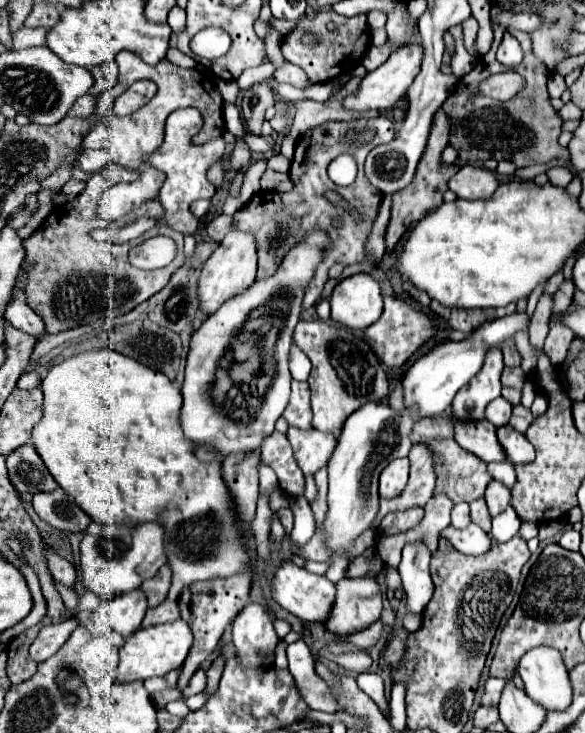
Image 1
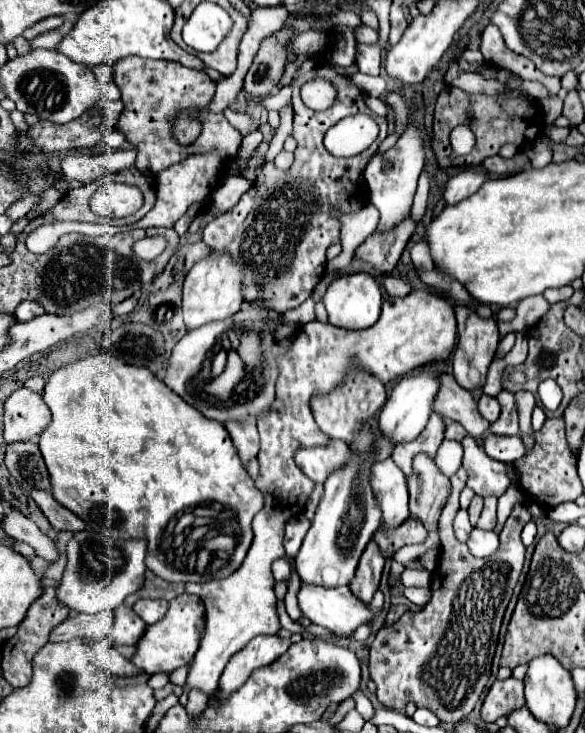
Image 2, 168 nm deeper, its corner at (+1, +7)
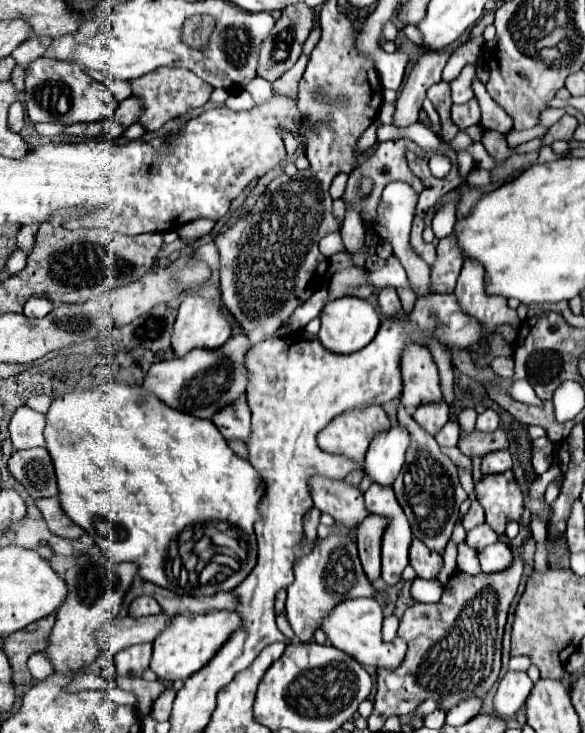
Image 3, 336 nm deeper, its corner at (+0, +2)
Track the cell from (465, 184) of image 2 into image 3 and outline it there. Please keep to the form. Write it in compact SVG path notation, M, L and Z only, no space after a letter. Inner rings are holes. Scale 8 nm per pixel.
M446 203L442 209L436 211L434 215L434 221L432 221L432 229L434 229L434 235L438 239L446 237L452 233L454 229L454 223L456 223L456 205L454 203Z

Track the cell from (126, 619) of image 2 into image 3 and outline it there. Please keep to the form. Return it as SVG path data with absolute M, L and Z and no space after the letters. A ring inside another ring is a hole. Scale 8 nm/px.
M142 643L136 647L128 647L126 651L120 651L116 655L116 675L130 675L130 677L142 677L142 673L148 669L152 659L152 645Z

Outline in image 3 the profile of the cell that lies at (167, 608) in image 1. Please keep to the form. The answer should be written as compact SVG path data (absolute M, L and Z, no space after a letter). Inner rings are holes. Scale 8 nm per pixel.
M136 597L132 603L130 603L130 611L128 611L128 615L130 617L146 617L146 615L156 615L156 613L160 613L162 609L160 609L160 605L156 603L156 599L152 599L152 597Z

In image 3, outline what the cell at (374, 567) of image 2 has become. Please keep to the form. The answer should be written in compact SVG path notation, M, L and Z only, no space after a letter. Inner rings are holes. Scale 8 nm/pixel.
M368 515L358 527L358 553L370 581L380 577L380 545L386 527L388 519L382 515Z

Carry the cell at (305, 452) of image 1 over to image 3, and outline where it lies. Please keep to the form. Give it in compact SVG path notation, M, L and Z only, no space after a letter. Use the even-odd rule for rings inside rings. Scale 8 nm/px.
M312 479L310 487L314 505L344 527L358 527L370 515L360 489L346 485L342 479Z

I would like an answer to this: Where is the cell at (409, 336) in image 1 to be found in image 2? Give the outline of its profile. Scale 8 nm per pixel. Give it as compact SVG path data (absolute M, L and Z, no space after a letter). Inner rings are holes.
M413 290L403 298L387 298L382 304L379 320L365 330L345 330L315 320L299 328L287 354L275 346L277 362L281 366L281 374L276 382L276 398L271 405L269 418L257 420L261 436L257 460L261 464L261 474L255 484L265 496L265 506L253 518L253 544L239 570L221 580L185 584L185 592L197 594L207 610L205 636L189 666L189 688L201 688L213 696L229 658L253 636L275 634L279 630L271 562L283 556L285 524L295 514L303 512L303 506L313 490L313 482L297 468L293 454L301 446L325 444L329 440L313 420L310 408L313 394L333 390L333 386L337 386L345 376L347 366L353 362L365 366L365 370L387 384L389 380L409 374L421 364L447 358L455 346L455 336L457 322L451 302L425 290Z

